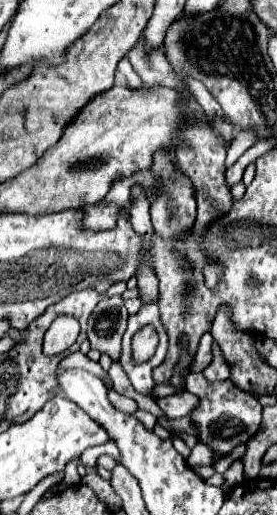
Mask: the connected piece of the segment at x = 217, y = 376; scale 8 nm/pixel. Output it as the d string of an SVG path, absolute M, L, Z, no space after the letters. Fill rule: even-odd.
M213 342L213 362L203 370L203 374L207 380L227 380L229 378L229 366L217 342Z

